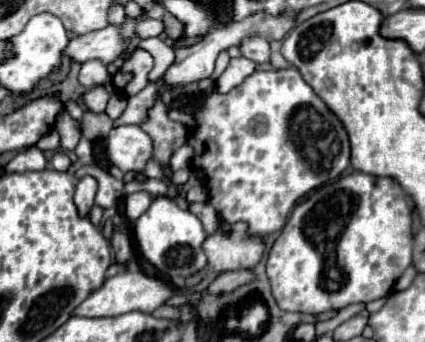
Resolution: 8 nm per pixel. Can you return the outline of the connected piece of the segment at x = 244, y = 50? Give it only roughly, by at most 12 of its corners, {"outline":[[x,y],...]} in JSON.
{"outline":[[243,38],[239,50],[253,62],[269,62],[269,42]]}

